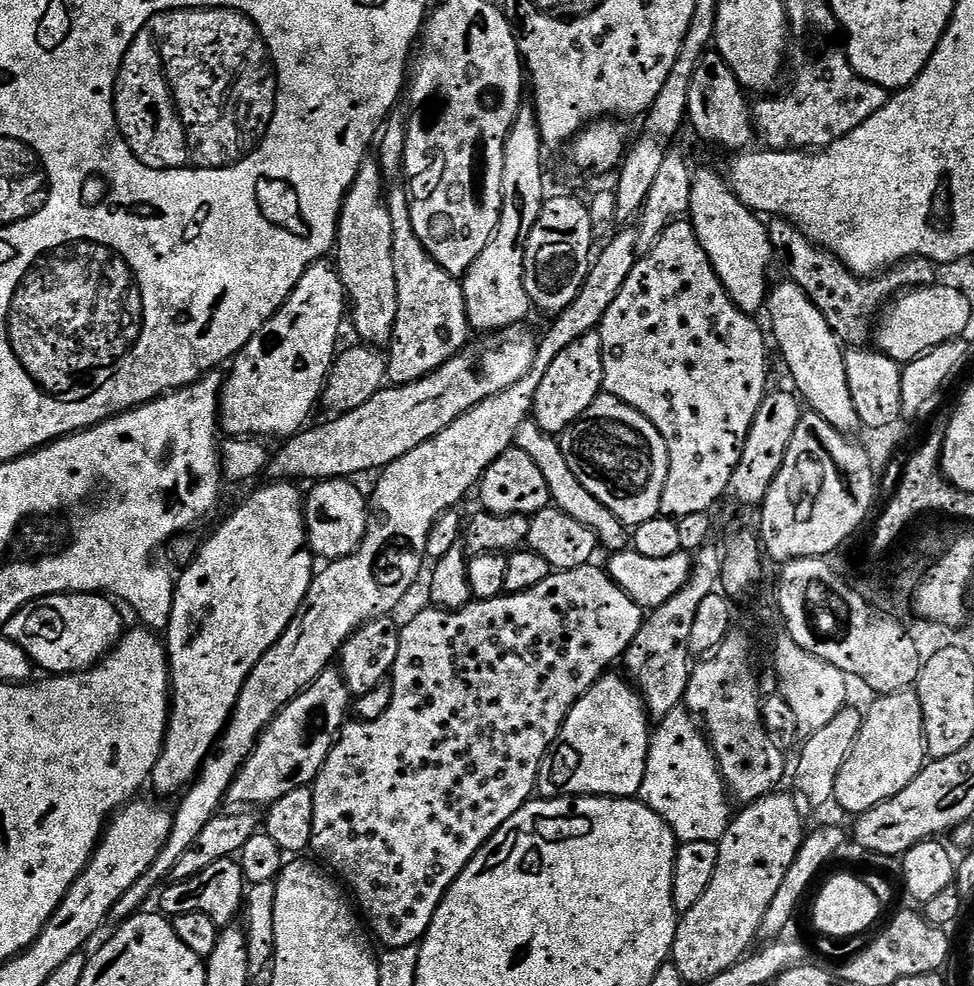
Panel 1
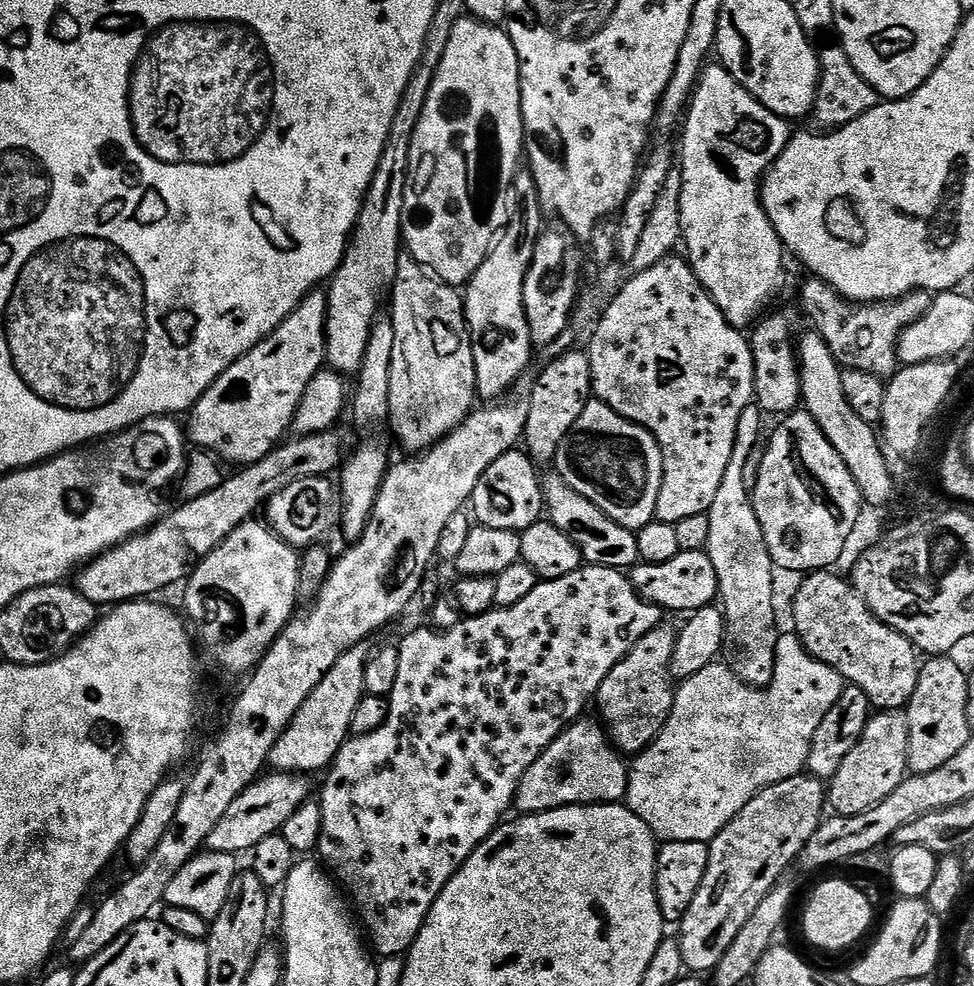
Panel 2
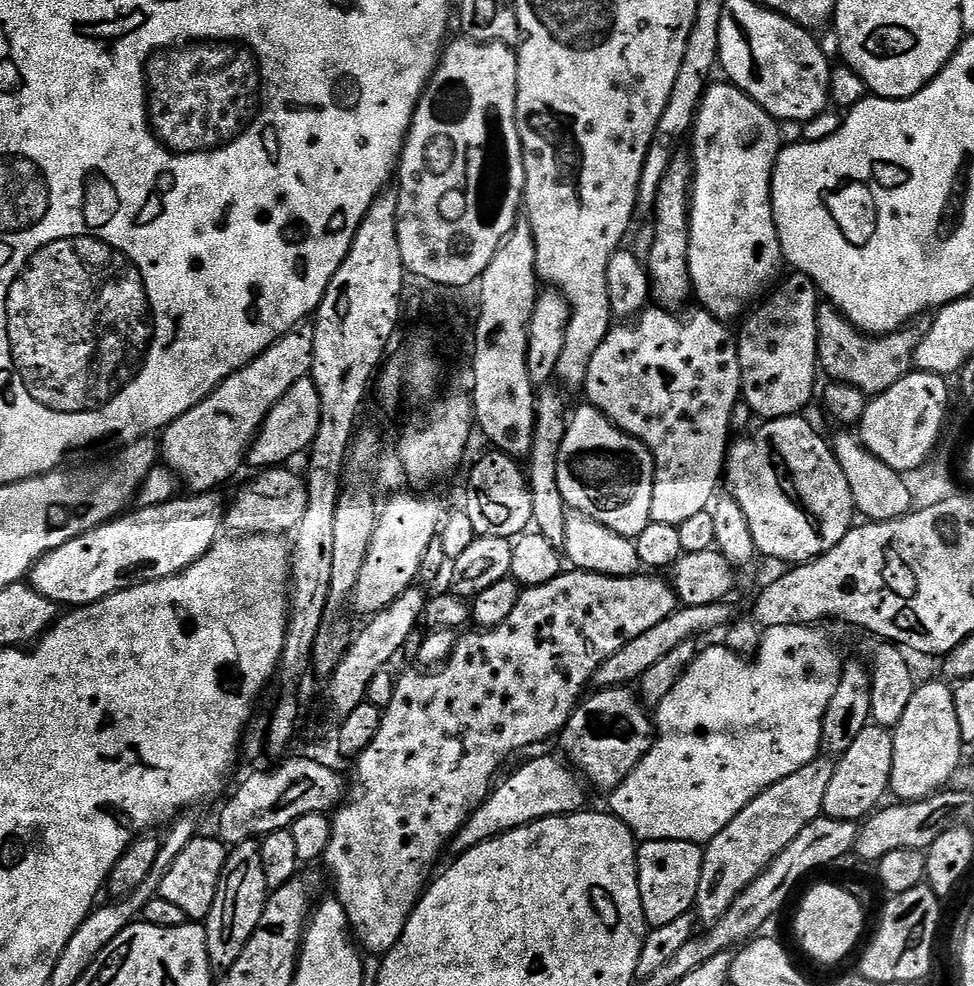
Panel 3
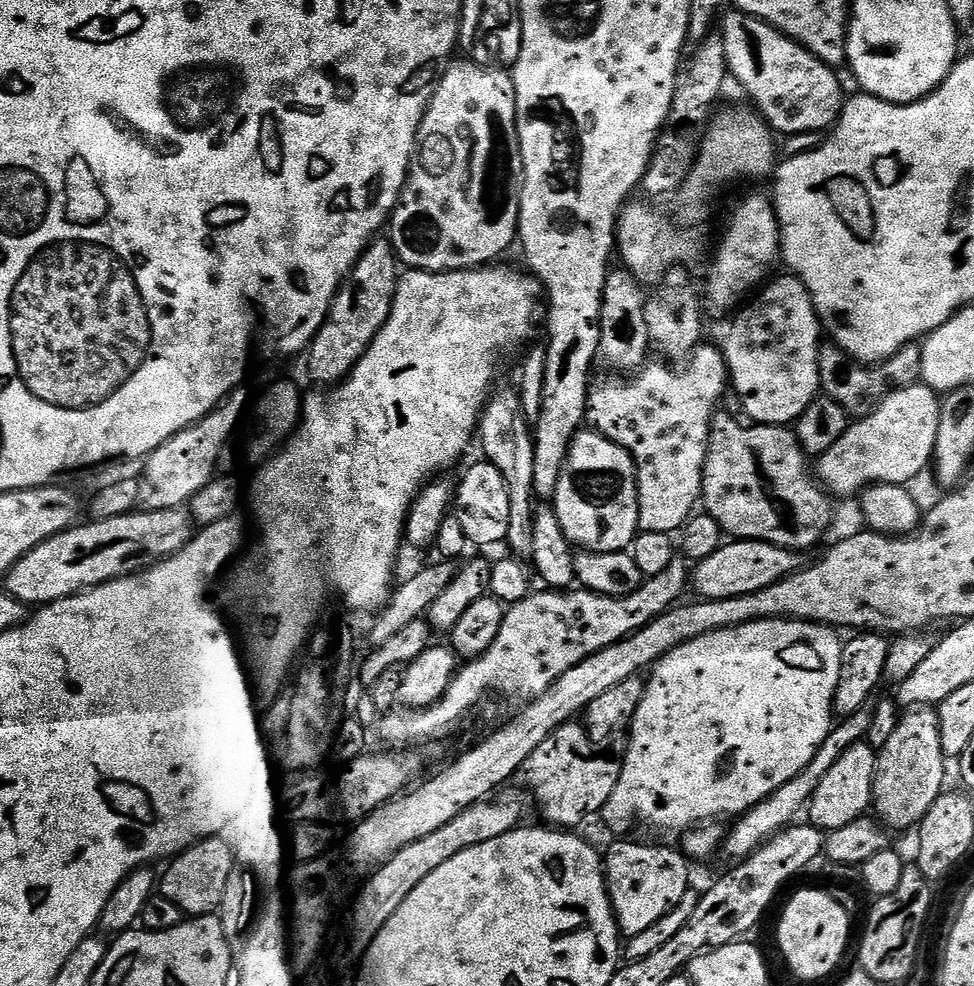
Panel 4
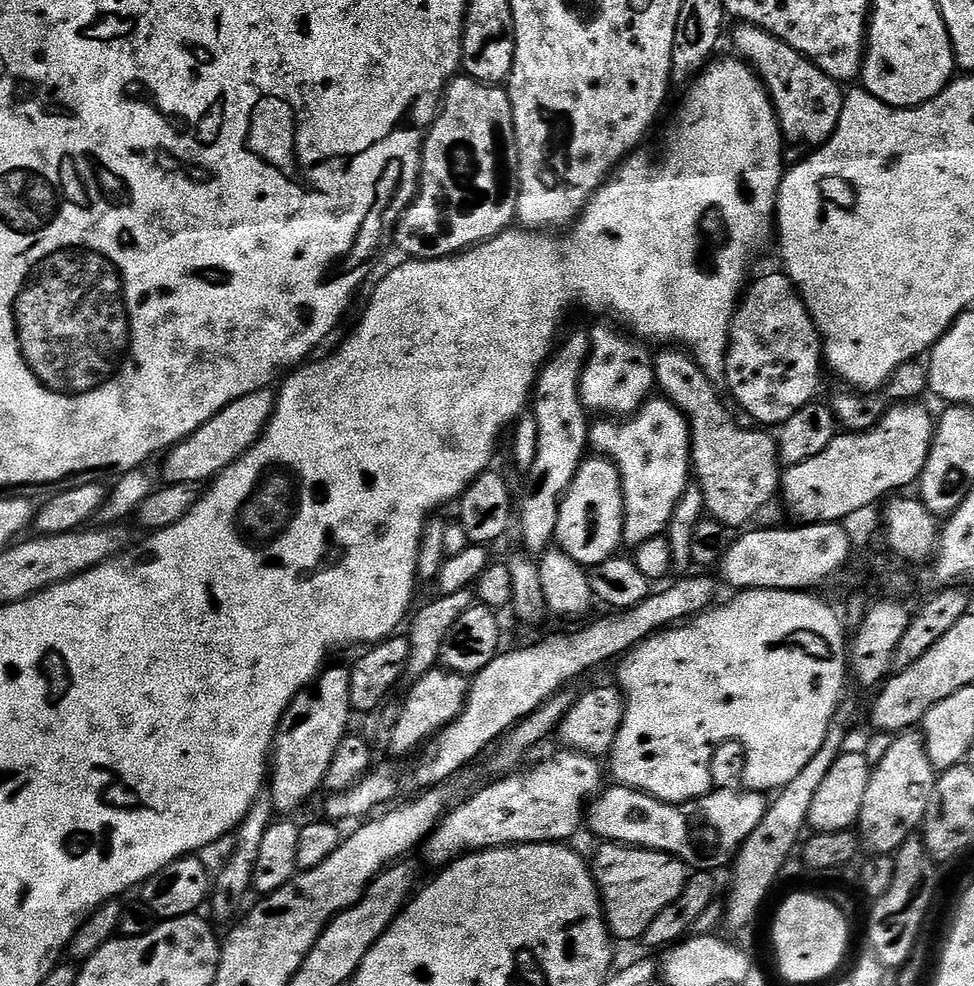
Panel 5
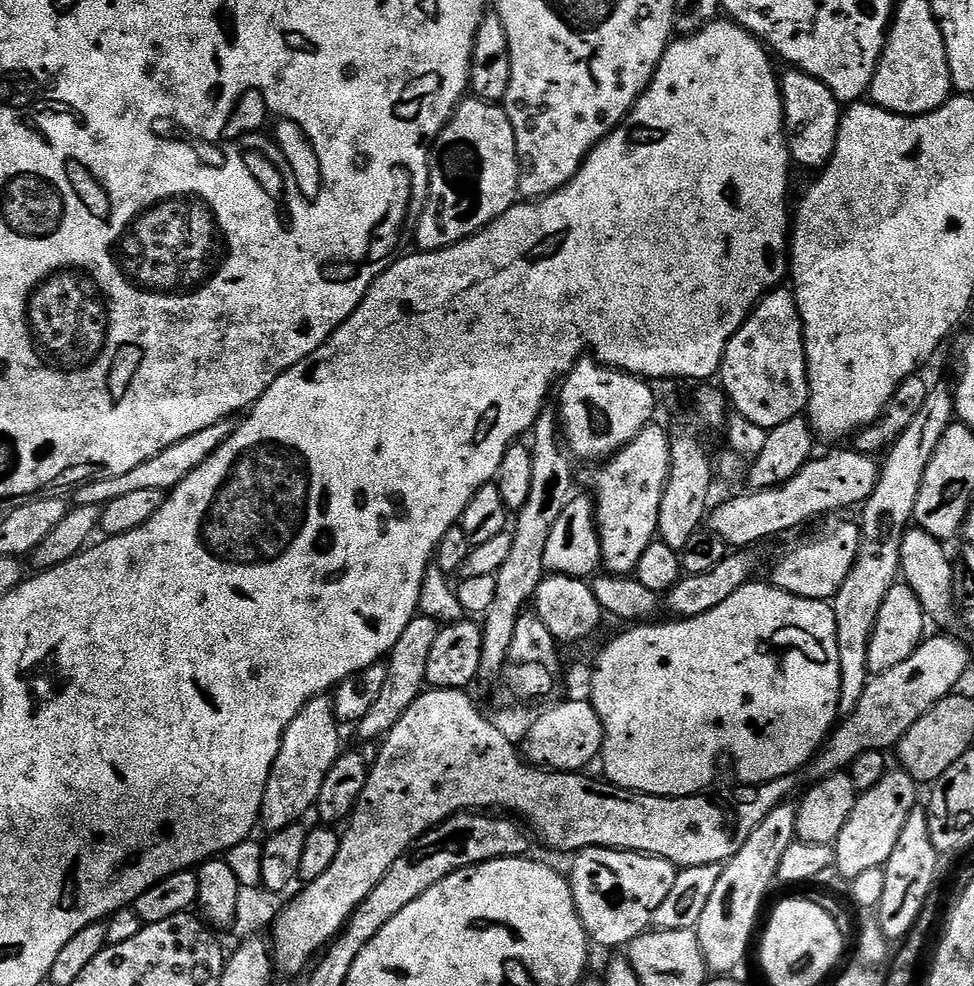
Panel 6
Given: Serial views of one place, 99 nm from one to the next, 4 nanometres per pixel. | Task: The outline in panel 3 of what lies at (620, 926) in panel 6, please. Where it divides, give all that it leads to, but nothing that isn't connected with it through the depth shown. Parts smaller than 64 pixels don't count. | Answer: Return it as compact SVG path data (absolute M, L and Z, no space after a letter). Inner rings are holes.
M646 840L637 847L638 890L644 916L652 928L666 926L695 909L703 861L704 848L694 842Z

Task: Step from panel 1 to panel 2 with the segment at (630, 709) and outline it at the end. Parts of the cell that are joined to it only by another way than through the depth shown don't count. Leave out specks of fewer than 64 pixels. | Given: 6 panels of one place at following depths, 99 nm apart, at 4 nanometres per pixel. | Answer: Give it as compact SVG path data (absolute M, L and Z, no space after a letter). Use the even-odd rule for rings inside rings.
M581 718L576 723L569 724L558 739L550 742L548 749L537 758L534 766L526 770L516 791L514 808L517 813L549 812L555 808L569 808L571 804L618 804L627 797L629 765L625 757L610 743L607 731L595 719L588 719Z

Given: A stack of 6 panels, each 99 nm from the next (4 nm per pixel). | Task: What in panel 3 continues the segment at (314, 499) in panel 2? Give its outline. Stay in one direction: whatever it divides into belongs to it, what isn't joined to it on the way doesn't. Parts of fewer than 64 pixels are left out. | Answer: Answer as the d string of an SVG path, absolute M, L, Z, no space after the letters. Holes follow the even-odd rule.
M272 467L261 471L257 480L252 480L236 496L236 501L227 505L224 513L224 528L232 534L292 534L306 518L308 486L303 475L295 476L288 468Z

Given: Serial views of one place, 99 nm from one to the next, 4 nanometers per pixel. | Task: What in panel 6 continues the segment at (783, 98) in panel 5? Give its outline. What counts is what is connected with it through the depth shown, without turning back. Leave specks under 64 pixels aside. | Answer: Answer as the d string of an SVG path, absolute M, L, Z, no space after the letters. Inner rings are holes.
M788 70L780 80L780 95L784 98L784 126L788 154L793 165L819 170L828 163L838 142L842 105L818 78L799 70Z

